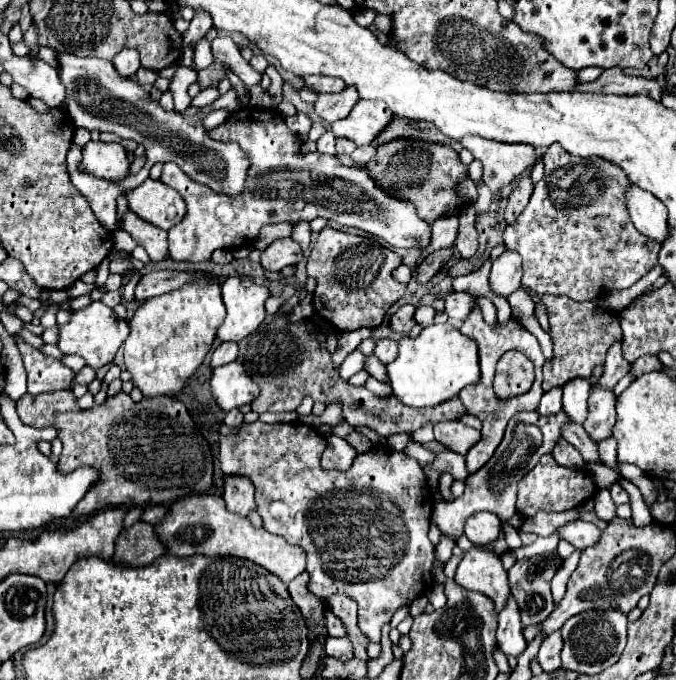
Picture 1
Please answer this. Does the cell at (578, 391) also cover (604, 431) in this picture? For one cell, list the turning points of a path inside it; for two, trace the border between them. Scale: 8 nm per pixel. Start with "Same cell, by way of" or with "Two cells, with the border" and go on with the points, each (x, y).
Two cells, with the border (583, 425), (587, 421), (589, 415), (588, 399), (591, 387), (590, 382)

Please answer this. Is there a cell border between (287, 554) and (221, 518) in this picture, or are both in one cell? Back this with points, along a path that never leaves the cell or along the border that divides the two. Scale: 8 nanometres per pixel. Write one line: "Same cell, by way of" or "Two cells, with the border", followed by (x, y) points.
Same cell, by way of (230, 538)

